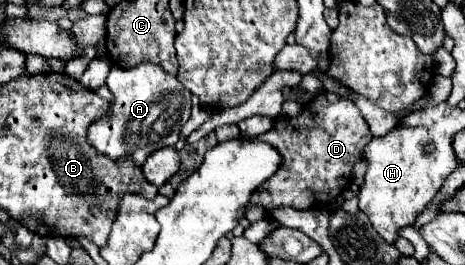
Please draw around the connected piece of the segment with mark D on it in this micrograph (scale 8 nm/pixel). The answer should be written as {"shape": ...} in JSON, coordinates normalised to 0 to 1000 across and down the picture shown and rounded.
{"shape":[[[695,340],[652,400],[643,438],[604,438],[591,453],[591,475],[578,498],[548,513],[548,528],[566,528],[600,558],[600,574],[609,574],[609,619],[557,709],[557,725],[548,725],[540,762],[561,770],[574,792],[596,777],[660,792],[673,785],[673,770],[716,762],[755,687],[759,619],[781,596],[781,558],[798,536],[798,521],[798,491],[772,408],[755,377]]]}

